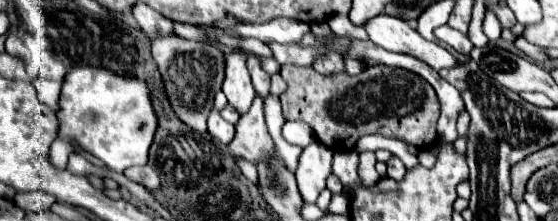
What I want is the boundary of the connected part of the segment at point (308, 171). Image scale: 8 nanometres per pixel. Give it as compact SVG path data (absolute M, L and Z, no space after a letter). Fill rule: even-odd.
M317 141L303 149L295 175L305 203L315 203L325 189L325 179L331 175L331 155L333 153Z

